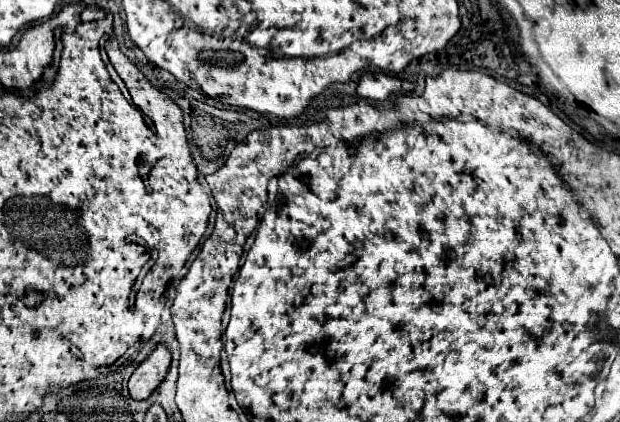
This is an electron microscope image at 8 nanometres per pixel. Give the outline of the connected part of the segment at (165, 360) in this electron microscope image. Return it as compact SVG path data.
M158 344L156 350L146 360L142 360L136 366L134 374L130 376L130 382L128 382L130 396L134 400L148 398L154 392L154 388L162 382L162 378L166 376L170 360L172 360L172 354L170 354L168 346Z

